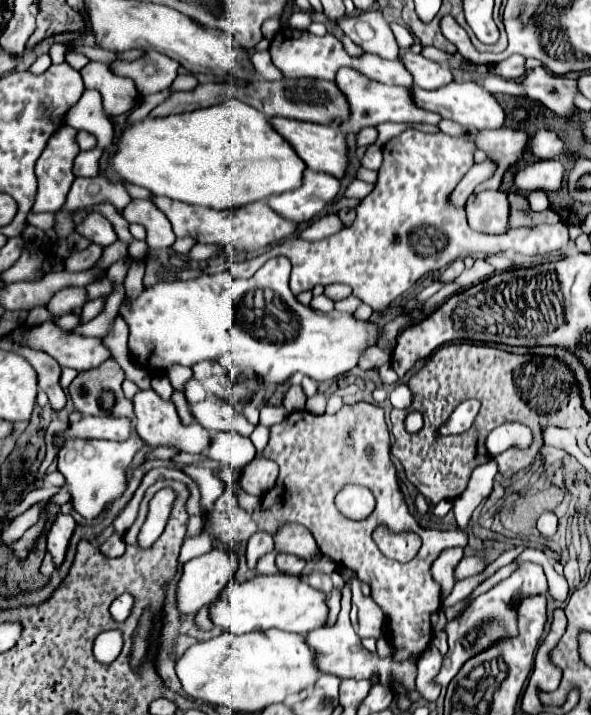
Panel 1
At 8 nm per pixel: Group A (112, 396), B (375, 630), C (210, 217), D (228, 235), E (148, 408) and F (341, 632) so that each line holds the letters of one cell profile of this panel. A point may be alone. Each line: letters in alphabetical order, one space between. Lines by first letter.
A
B
C D
E
F

